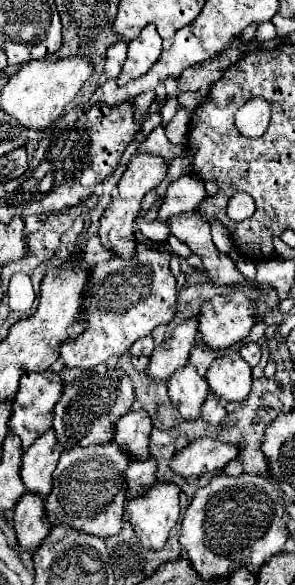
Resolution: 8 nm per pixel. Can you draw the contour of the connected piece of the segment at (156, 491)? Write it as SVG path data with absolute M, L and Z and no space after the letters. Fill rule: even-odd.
M158 482L142 496L128 500L126 512L142 546L160 550L180 518L180 486Z

